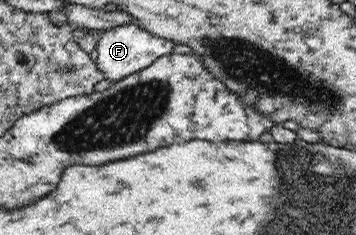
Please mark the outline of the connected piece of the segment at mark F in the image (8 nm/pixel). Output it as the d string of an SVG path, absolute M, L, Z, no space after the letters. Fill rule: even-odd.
M126 24L110 28L97 33L97 56L95 62L100 69L106 72L110 81L120 81L140 70L146 70L148 66L159 58L170 55L174 51L175 42L152 35L146 28L134 24Z

